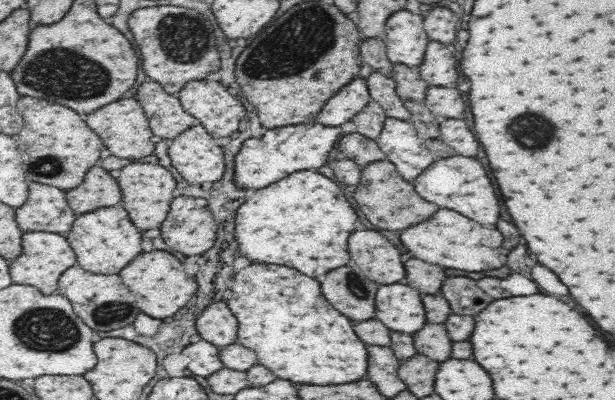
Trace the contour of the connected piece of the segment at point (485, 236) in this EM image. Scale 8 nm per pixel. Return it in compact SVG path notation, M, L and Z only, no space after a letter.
M441 208L429 220L407 228L401 234L401 242L415 258L425 260L429 264L467 272L483 272L491 268L501 268L501 260L495 260L497 250L501 246L501 238L497 234L499 232L495 228L485 228L475 220L469 220L467 216L459 216L459 212L455 210Z

